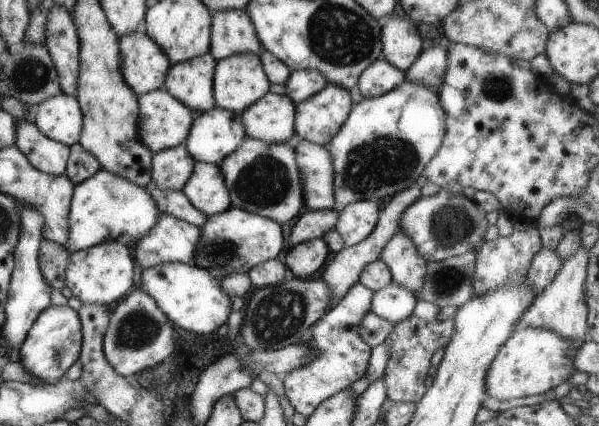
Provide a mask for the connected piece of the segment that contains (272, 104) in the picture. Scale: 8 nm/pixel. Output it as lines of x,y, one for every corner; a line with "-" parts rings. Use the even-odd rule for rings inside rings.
268,91
250,107
242,111
245,136
266,143
292,142
295,137
295,105
284,94

